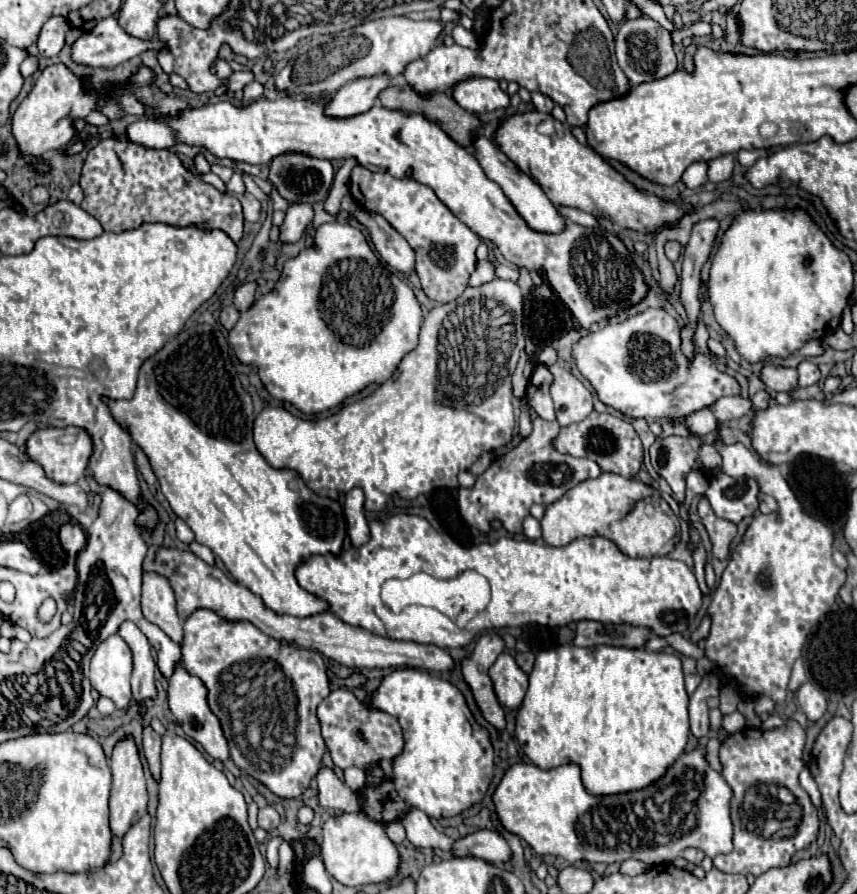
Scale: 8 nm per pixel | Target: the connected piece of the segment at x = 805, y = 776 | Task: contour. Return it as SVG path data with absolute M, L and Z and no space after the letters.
M805 768L799 775L800 785L804 790L810 794L810 800L816 808L822 806L822 798L820 798L820 792L818 792L818 787L808 768Z

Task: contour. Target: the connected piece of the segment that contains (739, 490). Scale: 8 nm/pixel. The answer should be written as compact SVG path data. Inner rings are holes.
M718 472L710 478L710 484L708 484L708 490L704 492L704 496L708 498L712 510L718 518L730 520L734 524L738 524L744 516L754 516L754 512L758 510L758 482L750 480L750 478L736 480L724 472Z

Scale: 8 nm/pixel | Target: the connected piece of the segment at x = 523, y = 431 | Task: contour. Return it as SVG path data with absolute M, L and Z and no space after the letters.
M526 396L520 400L518 426L520 426L520 436L528 436L532 432L532 420L530 420L530 408L528 408L528 402L526 402Z

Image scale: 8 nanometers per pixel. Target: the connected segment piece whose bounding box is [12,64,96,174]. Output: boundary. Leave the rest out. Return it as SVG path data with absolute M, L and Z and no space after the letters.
M52 64L44 68L32 88L32 92L22 100L18 110L12 114L12 136L16 138L18 152L22 156L32 156L38 162L32 164L32 170L38 174L48 174L50 166L44 164L44 154L56 152L66 146L76 130L72 122L76 118L86 118L96 108L96 96L82 92L82 82L64 66Z

